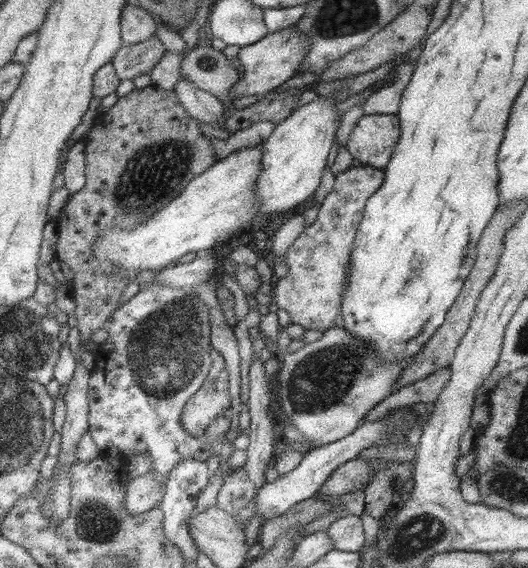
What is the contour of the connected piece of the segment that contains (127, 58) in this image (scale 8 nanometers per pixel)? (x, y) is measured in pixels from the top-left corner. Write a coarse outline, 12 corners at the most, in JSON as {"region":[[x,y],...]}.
{"region":[[152,35],[123,44],[110,64],[121,81],[149,75],[166,52]]}

